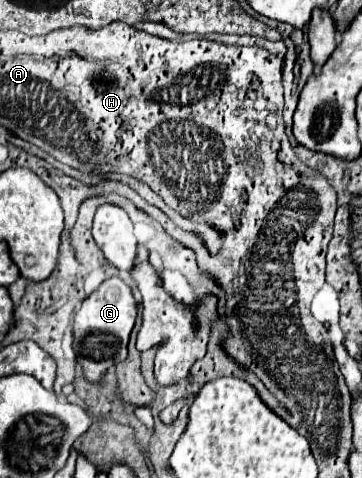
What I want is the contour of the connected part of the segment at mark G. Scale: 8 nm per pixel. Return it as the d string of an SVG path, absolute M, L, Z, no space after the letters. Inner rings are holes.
M119 276L105 280L91 296L81 302L81 308L77 310L73 322L73 350L77 352L77 364L83 368L83 374L89 382L101 382L111 366L127 358L127 342L135 326L137 312L139 306L133 298L131 286Z

